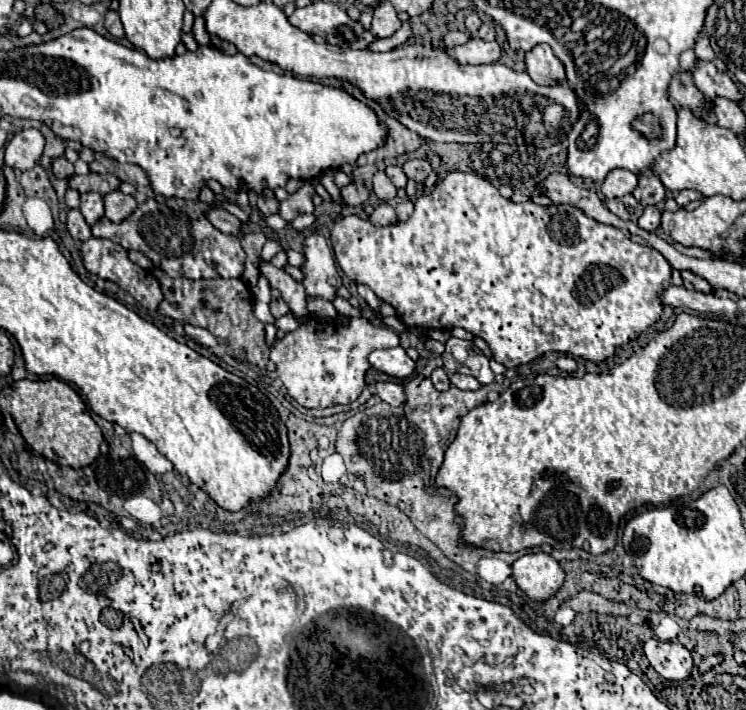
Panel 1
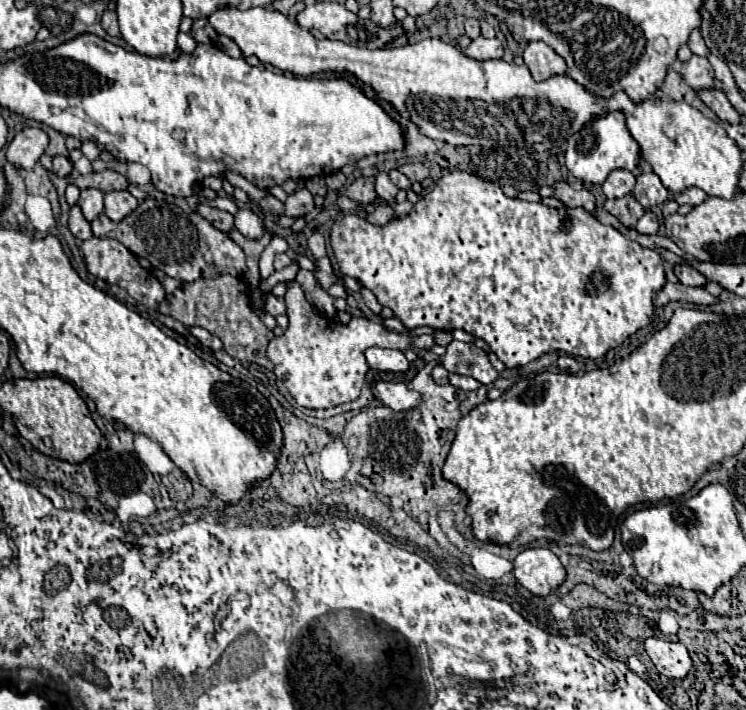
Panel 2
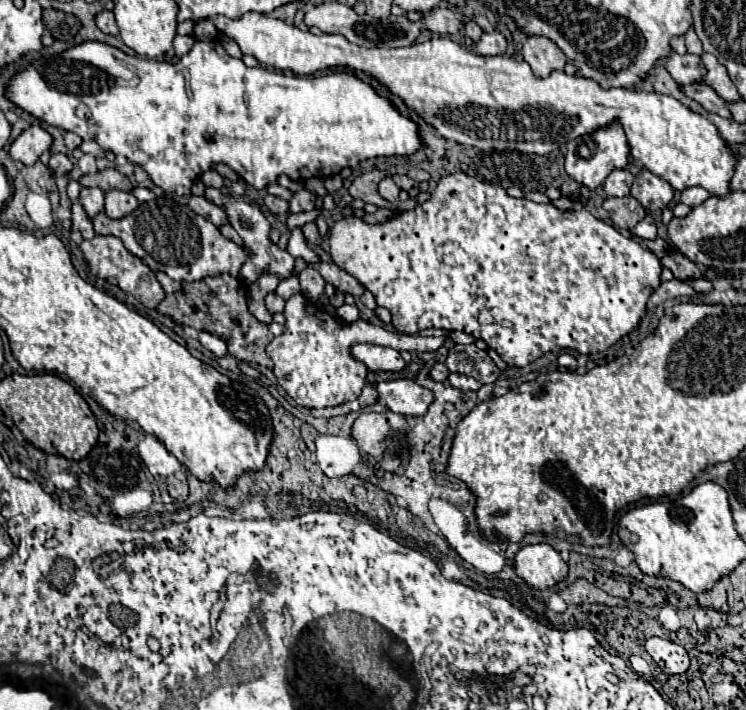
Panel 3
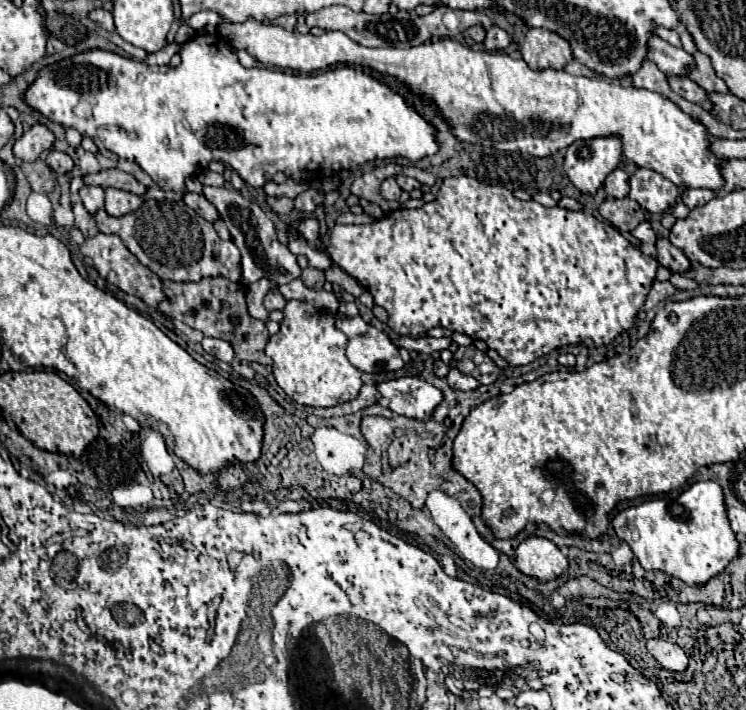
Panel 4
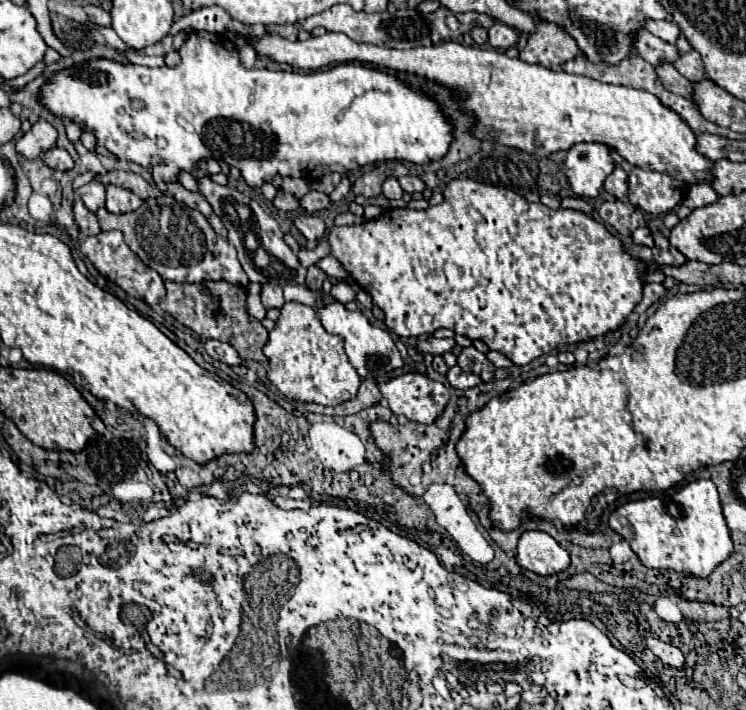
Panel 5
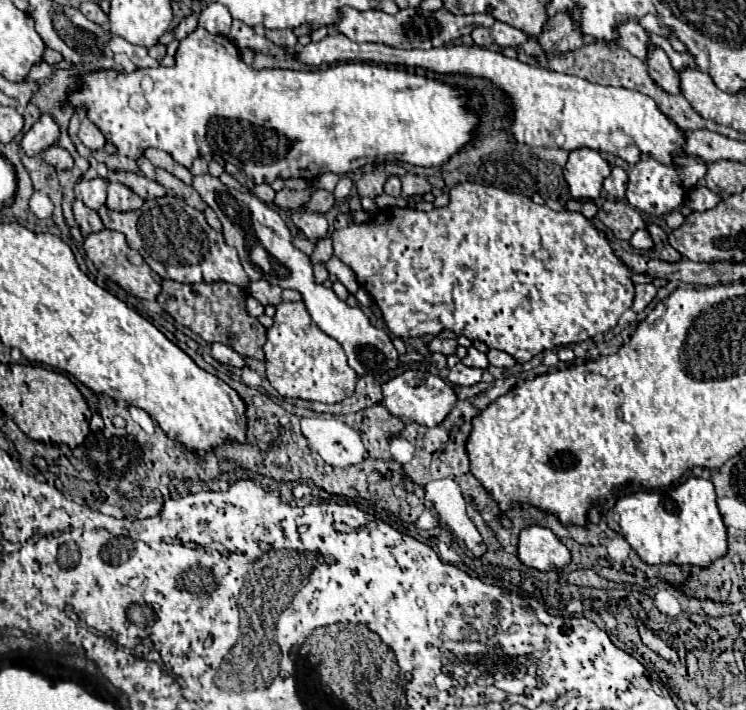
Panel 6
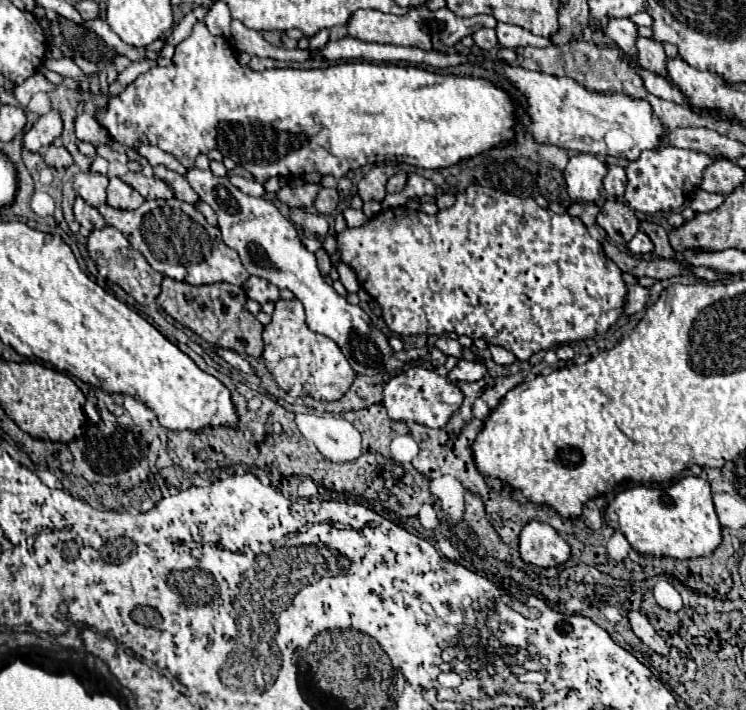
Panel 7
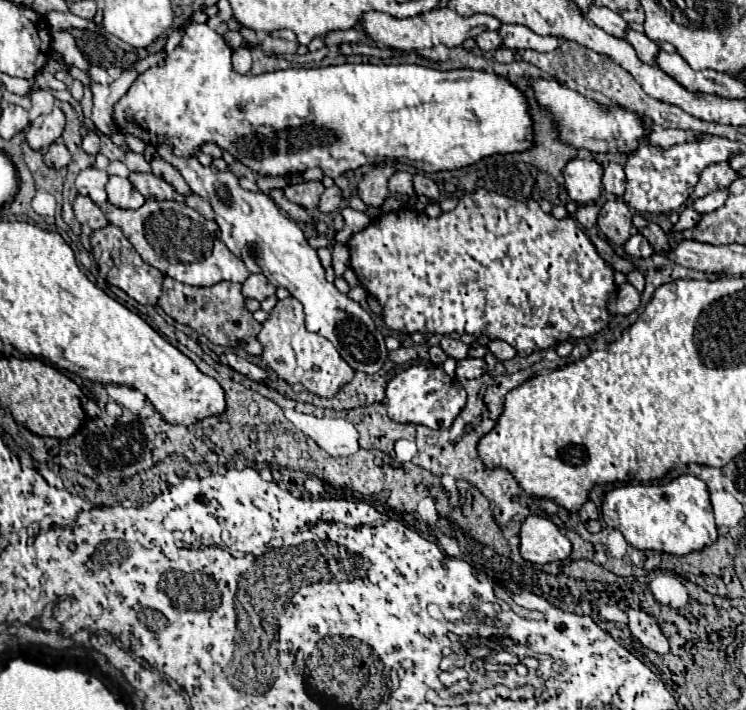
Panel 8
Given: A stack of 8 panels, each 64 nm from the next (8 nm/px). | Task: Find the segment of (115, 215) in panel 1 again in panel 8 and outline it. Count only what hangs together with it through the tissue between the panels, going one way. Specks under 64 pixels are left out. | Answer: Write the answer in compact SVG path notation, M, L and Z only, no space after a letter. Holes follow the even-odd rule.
M110 176L108 184L106 184L106 192L108 192L108 202L118 208L136 210L144 204L144 196L134 188L134 184L128 178Z

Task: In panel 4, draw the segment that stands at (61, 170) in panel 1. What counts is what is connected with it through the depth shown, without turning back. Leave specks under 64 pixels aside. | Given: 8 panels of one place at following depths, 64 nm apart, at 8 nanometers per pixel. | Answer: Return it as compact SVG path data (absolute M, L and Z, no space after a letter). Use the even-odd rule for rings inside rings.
M50 150L50 154L46 156L46 164L56 172L56 174L66 174L72 170L74 162L66 152L58 152L58 150Z

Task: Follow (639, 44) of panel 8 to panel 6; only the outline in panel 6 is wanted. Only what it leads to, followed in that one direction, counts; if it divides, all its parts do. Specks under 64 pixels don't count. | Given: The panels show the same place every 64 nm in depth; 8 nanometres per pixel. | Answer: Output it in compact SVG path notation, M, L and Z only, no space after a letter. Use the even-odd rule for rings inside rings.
M660 46L650 48L644 62L646 62L648 74L652 76L654 82L658 82L668 94L680 94L678 74L676 74L674 68L670 66L668 56L666 56L666 52L664 52Z

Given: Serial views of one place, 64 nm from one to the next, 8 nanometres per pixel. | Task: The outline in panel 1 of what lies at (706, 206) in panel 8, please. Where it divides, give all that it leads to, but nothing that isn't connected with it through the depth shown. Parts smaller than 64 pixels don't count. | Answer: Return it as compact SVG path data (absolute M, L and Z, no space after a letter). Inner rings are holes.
M682 190L682 192L676 194L678 206L686 206L688 202L692 202L692 200L702 200L702 198L704 198L704 196L702 196L698 190Z

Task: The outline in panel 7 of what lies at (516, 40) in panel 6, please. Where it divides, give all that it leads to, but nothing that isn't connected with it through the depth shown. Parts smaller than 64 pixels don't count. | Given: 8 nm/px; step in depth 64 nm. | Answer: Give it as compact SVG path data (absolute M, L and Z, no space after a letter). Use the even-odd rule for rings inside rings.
M500 22L496 26L496 36L498 36L500 46L512 48L512 50L526 48L526 46L534 46L534 48L548 48L548 46L552 46L550 38L536 36L536 34L520 28L520 26L514 26L514 24L502 24Z

